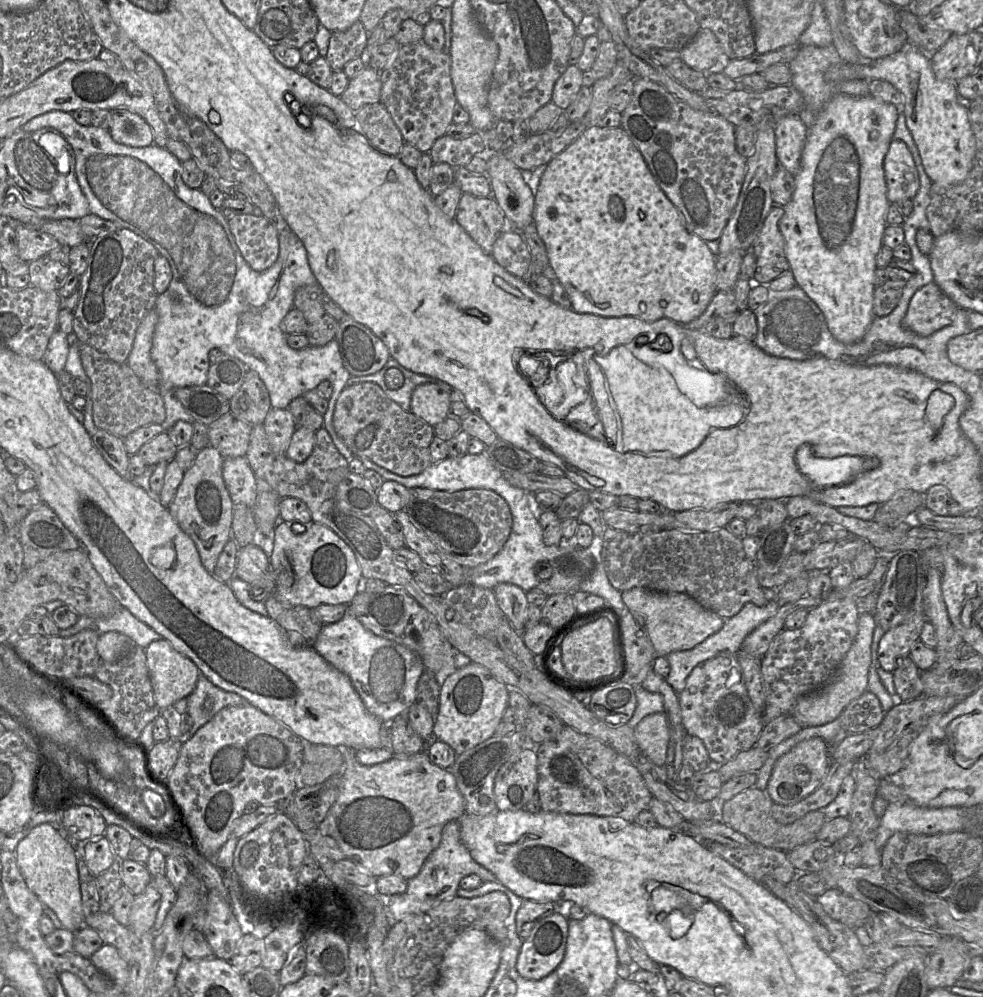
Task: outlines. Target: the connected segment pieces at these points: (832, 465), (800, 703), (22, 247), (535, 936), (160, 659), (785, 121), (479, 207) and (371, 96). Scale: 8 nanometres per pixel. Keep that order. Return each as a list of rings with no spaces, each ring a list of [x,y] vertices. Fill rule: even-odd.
[[[807,444],[798,449],[796,463],[800,472],[819,489],[847,483],[862,472],[879,466],[879,460],[875,457],[850,455],[832,459],[816,457]]]
[[[861,613],[858,634],[832,678],[820,689],[801,696],[794,705],[791,716],[802,726],[821,726],[838,718],[845,707],[867,690],[871,666],[871,645],[876,628],[874,614]]]
[[[14,223],[20,257],[30,263],[63,246],[52,236],[21,223]]]
[[[555,911],[541,919],[523,939],[516,961],[516,969],[523,978],[540,980],[558,967],[565,955],[568,920]]]
[[[165,639],[153,641],[147,646],[145,653],[154,699],[160,709],[172,706],[193,692],[199,669],[190,659],[176,651],[169,641]]]
[[[788,115],[775,124],[776,157],[785,169],[795,176],[801,164],[807,138],[807,127],[799,115]]]
[[[467,193],[461,195],[455,220],[488,255],[492,254],[495,241],[508,226],[504,212],[492,196],[476,197]]]
[[[366,65],[356,77],[349,80],[347,88],[339,97],[356,112],[365,105],[380,102],[381,87],[380,72]]]

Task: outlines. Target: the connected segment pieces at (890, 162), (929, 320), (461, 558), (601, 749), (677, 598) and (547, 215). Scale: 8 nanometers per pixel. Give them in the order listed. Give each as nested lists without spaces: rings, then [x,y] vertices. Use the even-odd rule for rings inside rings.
[[[892,140],[883,168],[888,201],[912,200],[919,190],[920,179],[913,156],[904,141]]]
[[[934,283],[918,289],[912,296],[903,328],[927,337],[953,322],[958,307]]]
[[[412,488],[409,493],[409,500],[403,510],[440,551],[465,568],[488,562],[509,538],[512,529],[510,508],[500,495],[491,490],[446,492]]]
[[[564,725],[555,739],[539,744],[535,752],[542,811],[613,816],[634,822],[641,811],[649,810],[652,795],[639,771],[629,759],[600,740]]]
[[[633,588],[622,592],[622,600],[629,611],[640,614],[644,621],[657,656],[671,652],[689,650],[718,632],[724,619],[704,608],[685,593],[660,593],[644,588]]]
[[[599,125],[588,127],[547,164],[535,190],[533,221],[546,246],[551,275],[564,287],[572,305],[571,309],[577,313],[589,313],[602,317],[631,316],[648,322],[668,318],[679,324],[688,324],[706,310],[717,292],[716,256],[703,239],[687,230],[685,217],[659,187],[639,149],[621,126],[617,128]]]

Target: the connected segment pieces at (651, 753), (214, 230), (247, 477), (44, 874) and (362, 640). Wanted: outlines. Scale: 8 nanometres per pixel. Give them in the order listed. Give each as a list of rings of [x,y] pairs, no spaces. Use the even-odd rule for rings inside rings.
[[[665,712],[644,717],[634,728],[634,736],[640,751],[655,765],[666,762],[670,731]]]
[[[50,111],[31,119],[22,130],[34,132],[43,128],[51,128],[60,133],[73,150],[75,174],[79,186],[86,197],[90,214],[115,222],[120,228],[131,230],[165,257],[170,265],[172,279],[168,288],[157,296],[154,309],[158,315],[151,348],[151,358],[155,363],[160,383],[158,391],[163,399],[165,420],[161,423],[165,431],[169,431],[177,421],[192,424],[196,421],[173,396],[176,387],[204,385],[210,366],[208,354],[212,349],[219,349],[242,361],[249,370],[255,371],[265,384],[272,408],[287,409],[295,398],[314,390],[324,380],[333,385],[333,393],[329,403],[336,403],[337,398],[346,386],[363,382],[376,383],[385,394],[396,402],[403,410],[411,411],[411,396],[416,387],[425,383],[441,382],[441,380],[414,373],[395,359],[391,358],[377,373],[366,376],[351,376],[343,365],[338,342],[333,339],[322,347],[308,346],[301,350],[289,347],[286,334],[281,330],[281,322],[286,314],[294,308],[294,296],[298,288],[318,283],[309,266],[308,258],[293,259],[293,243],[299,243],[306,250],[298,236],[288,240],[279,234],[279,255],[275,263],[267,270],[253,270],[242,257],[235,239],[230,231],[228,220],[214,208],[209,197],[200,189],[191,189],[184,184],[181,176],[182,163],[165,147],[152,144],[147,147],[132,147],[116,143],[108,130],[93,126],[82,126],[77,123],[71,113]],[[390,368],[397,368],[404,376],[401,388],[393,390],[385,383],[385,373]]]
[[[245,456],[223,460],[222,476],[232,503],[253,508],[256,504],[256,476]]]
[[[43,823],[30,829],[15,850],[17,866],[28,888],[55,912],[62,928],[73,933],[84,926],[75,843],[63,838],[57,827]]]
[[[347,608],[343,618],[338,622],[322,626],[313,648],[329,664],[349,677],[366,709],[385,725],[400,714],[406,713],[416,702],[417,684],[425,670],[420,656],[404,645],[367,630],[352,614],[350,608]]]

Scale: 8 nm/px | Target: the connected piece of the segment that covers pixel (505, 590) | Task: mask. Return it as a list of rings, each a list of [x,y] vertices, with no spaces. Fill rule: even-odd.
[[[501,583],[494,589],[497,604],[508,619],[512,627],[519,633],[525,630],[526,612],[529,603],[526,592],[520,587]]]

